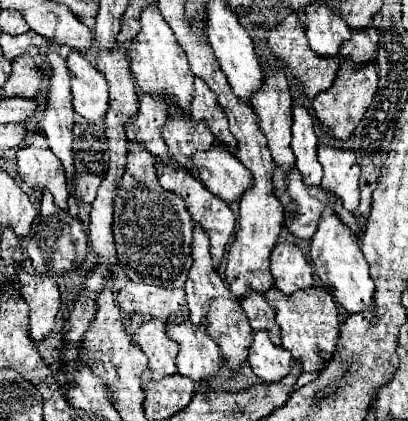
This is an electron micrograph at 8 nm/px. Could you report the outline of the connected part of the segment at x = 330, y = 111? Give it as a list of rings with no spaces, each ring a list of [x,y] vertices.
[[[343,60],[339,66],[339,72],[337,72],[337,78],[333,80],[333,86],[329,90],[321,92],[319,96],[315,96],[313,104],[311,104],[315,110],[315,116],[321,124],[321,130],[323,132],[329,130],[327,134],[331,134],[337,140],[347,140],[353,134],[353,130],[357,128],[357,124],[361,122],[365,110],[371,106],[375,90],[377,90],[375,64],[365,64],[355,70],[351,62]]]

